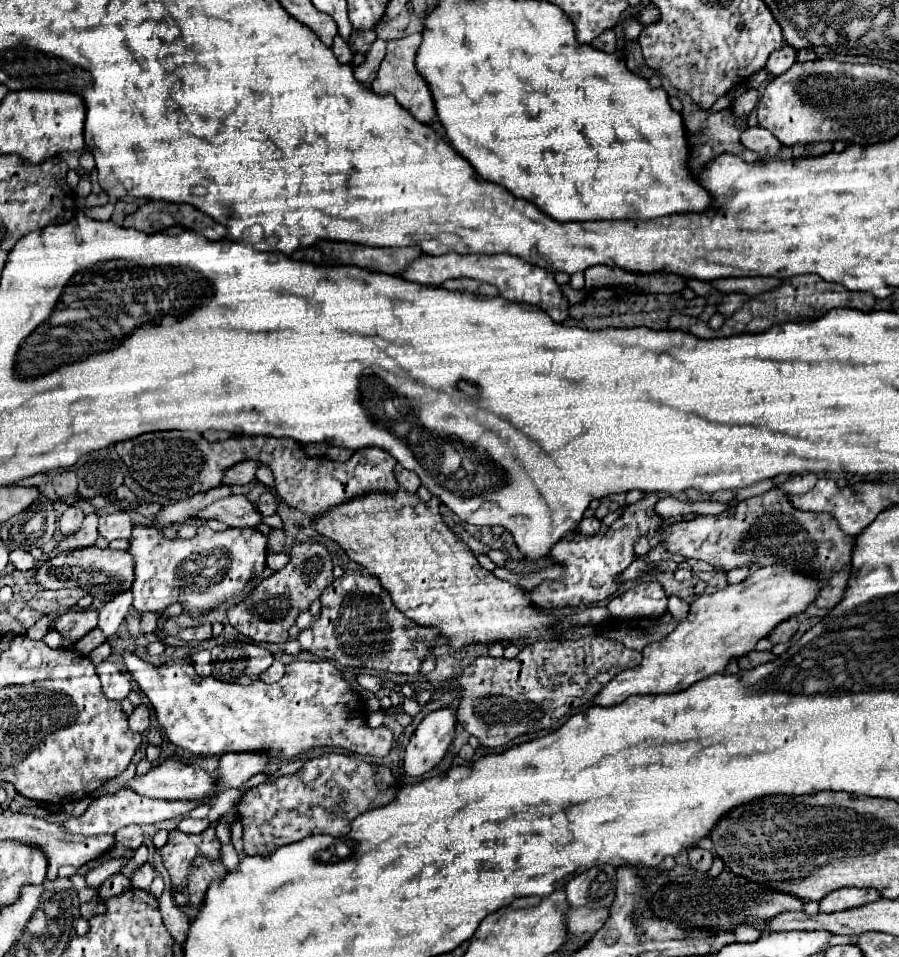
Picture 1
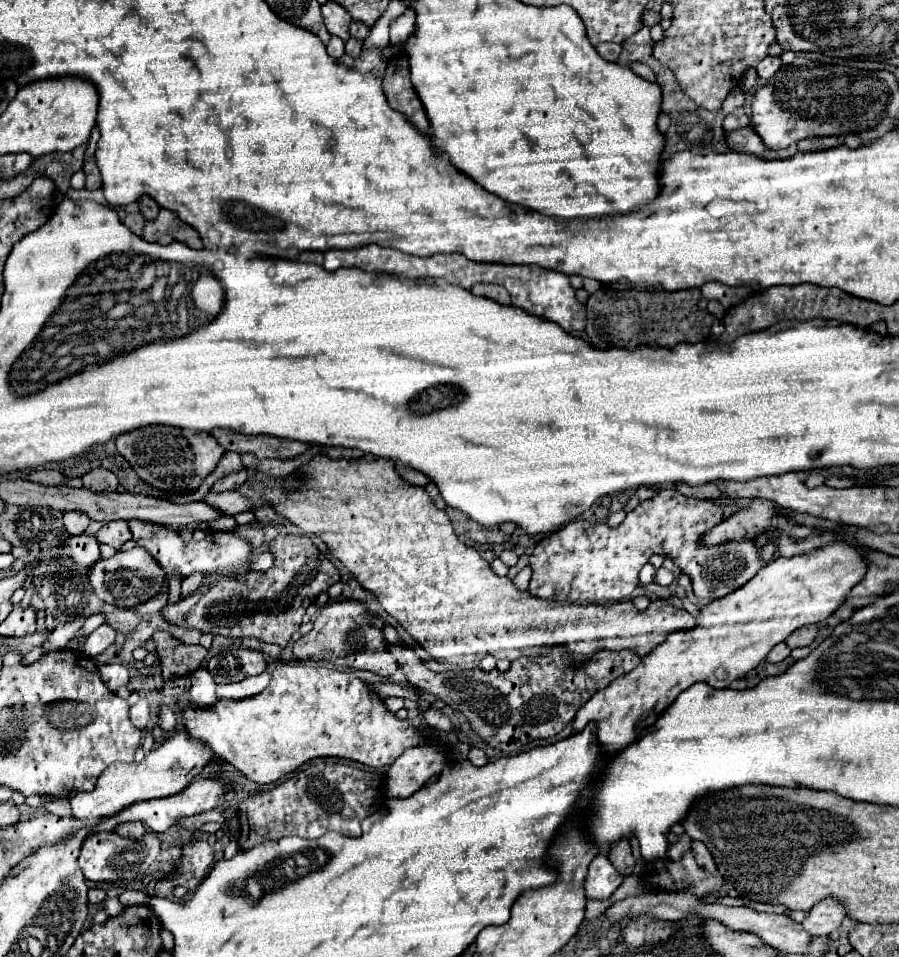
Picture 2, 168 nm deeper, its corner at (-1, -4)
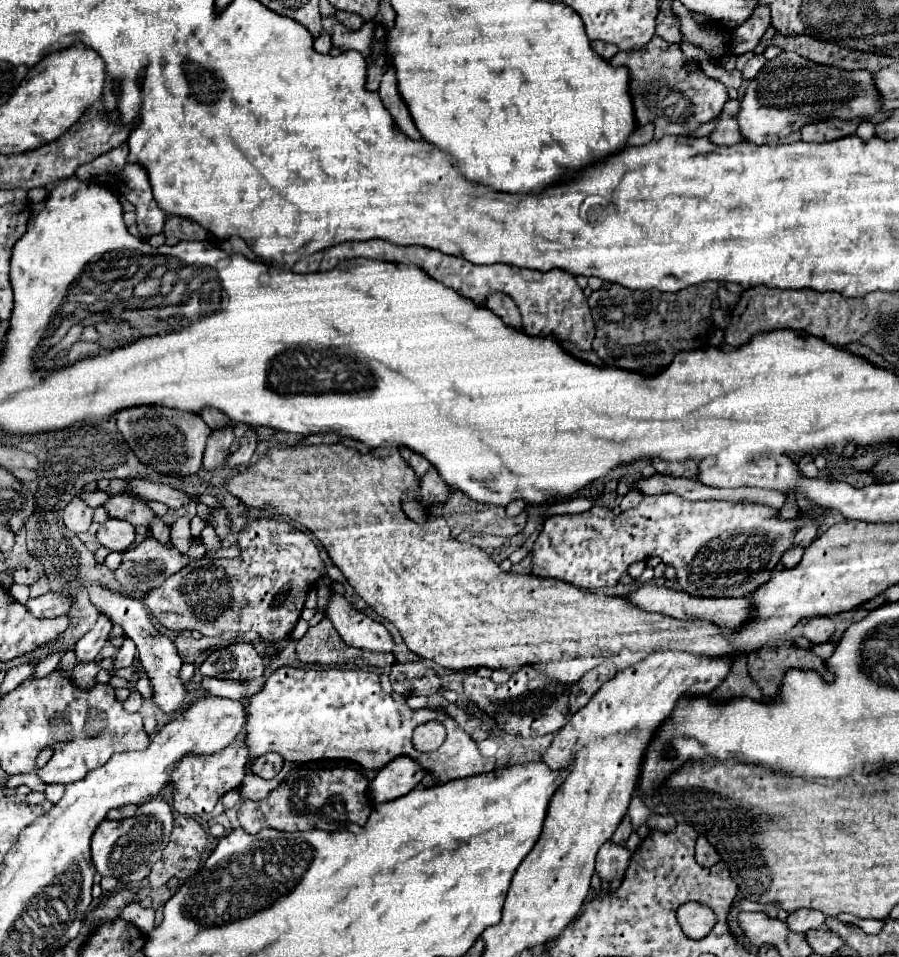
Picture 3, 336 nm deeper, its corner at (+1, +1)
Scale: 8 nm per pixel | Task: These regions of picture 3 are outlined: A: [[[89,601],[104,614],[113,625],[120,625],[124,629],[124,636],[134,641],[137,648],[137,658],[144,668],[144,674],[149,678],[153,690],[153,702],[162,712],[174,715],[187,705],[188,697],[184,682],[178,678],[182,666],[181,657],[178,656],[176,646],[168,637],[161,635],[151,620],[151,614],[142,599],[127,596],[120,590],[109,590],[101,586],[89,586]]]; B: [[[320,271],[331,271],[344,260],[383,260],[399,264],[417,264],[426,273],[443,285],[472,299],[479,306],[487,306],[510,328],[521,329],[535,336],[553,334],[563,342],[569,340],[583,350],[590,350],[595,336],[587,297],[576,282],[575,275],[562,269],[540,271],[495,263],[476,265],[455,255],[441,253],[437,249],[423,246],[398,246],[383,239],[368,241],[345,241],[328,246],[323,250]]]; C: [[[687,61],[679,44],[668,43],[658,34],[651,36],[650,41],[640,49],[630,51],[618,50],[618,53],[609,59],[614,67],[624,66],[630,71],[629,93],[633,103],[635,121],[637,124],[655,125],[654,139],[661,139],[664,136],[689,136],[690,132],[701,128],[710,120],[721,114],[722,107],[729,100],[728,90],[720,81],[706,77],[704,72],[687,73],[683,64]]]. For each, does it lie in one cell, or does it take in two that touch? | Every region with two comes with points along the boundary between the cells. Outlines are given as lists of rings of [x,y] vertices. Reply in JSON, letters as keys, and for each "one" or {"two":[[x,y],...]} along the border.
{"A":"one","B":{"two":[[485,305],[484,300],[492,291],[505,292],[518,309],[521,328]]},"C":"one"}

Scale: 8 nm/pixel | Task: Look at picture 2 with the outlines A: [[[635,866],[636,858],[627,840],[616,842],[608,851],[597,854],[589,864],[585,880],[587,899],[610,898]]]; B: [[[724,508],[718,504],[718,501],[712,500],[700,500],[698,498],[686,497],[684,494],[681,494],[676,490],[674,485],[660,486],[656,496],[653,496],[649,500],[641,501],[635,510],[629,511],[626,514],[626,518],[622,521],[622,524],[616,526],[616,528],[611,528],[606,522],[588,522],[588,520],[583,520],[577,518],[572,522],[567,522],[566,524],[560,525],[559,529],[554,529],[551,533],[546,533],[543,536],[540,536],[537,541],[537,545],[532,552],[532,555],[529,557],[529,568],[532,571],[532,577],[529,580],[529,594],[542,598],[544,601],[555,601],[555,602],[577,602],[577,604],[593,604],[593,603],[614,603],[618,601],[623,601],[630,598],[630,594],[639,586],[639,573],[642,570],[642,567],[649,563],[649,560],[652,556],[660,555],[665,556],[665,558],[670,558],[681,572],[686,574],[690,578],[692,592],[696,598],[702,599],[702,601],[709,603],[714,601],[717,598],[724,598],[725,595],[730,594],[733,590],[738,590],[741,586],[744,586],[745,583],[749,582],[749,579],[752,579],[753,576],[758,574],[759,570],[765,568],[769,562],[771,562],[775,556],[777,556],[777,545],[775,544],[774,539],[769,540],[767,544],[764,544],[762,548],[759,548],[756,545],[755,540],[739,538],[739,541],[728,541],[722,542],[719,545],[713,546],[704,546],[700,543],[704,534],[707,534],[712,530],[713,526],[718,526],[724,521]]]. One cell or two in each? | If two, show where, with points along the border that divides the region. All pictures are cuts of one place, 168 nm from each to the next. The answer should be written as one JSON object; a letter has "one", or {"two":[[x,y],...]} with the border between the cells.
{"A":{"two":[[606,852],[605,854],[609,861],[624,875]]},"B":"one"}

